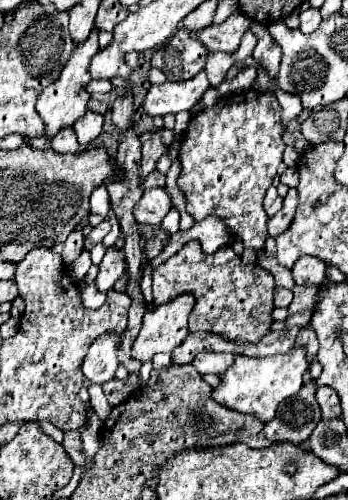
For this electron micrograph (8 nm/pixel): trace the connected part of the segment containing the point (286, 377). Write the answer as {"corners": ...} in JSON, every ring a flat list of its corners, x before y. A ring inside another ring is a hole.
{"corners":[[294,346,286,354,274,354,268,358,248,358,248,356,236,356,234,364,220,376,222,384,214,388,214,398,244,414,252,414,262,422,272,420,272,414,276,412,278,404,284,398,294,396,302,388,302,376,310,368,310,362,306,358,304,346]]}

